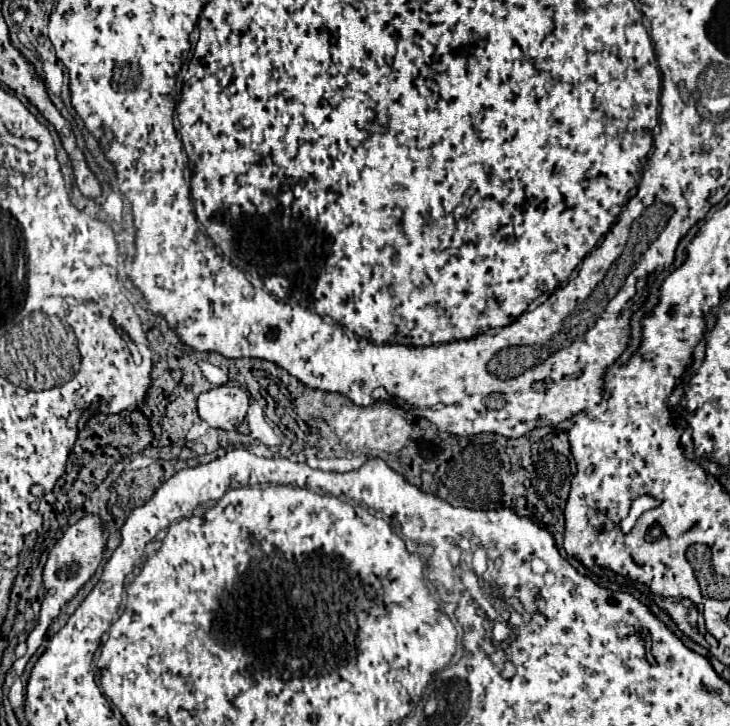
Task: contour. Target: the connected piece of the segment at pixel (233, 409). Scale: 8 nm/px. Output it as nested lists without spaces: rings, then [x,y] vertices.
[[[239,386],[211,388],[197,398],[197,412],[211,428],[233,430],[237,428],[249,410],[249,394]]]

